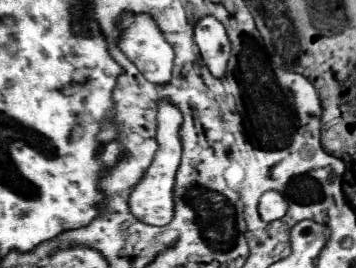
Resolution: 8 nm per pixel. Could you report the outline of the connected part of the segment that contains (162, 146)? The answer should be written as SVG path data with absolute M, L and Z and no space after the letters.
M160 101L160 111L158 111L158 151L156 157L152 161L152 165L146 169L146 175L138 181L138 187L134 187L134 191L130 193L130 213L138 219L138 221L150 221L150 225L156 227L164 227L172 221L174 215L174 201L172 201L172 187L174 187L174 175L180 163L180 129L182 123L182 113L170 105L168 101Z

